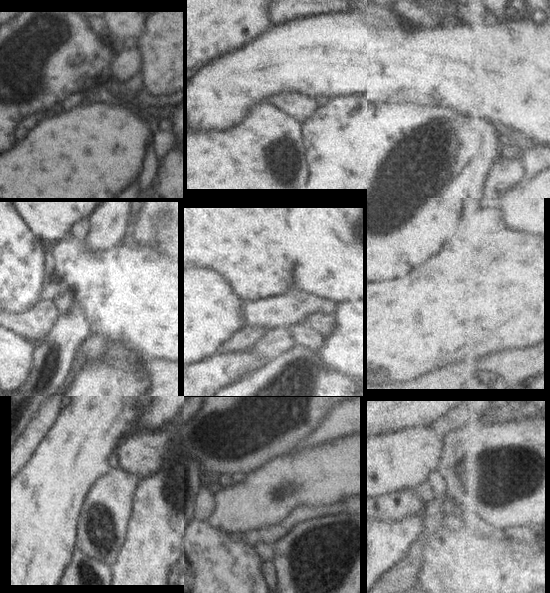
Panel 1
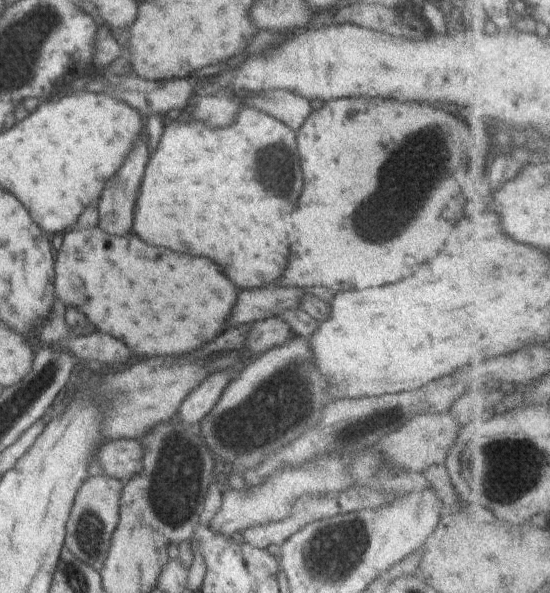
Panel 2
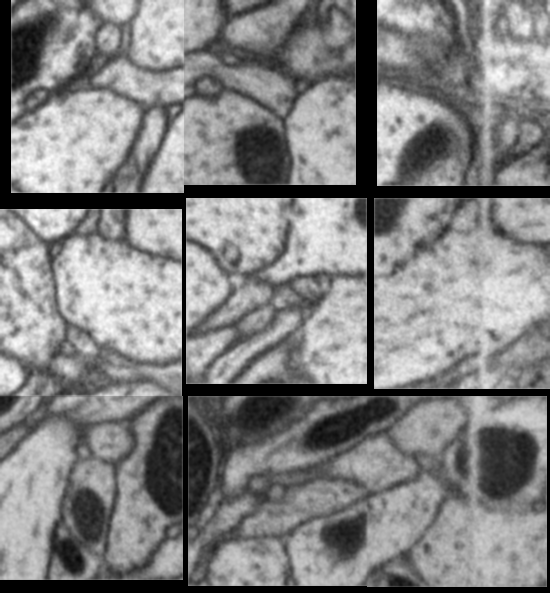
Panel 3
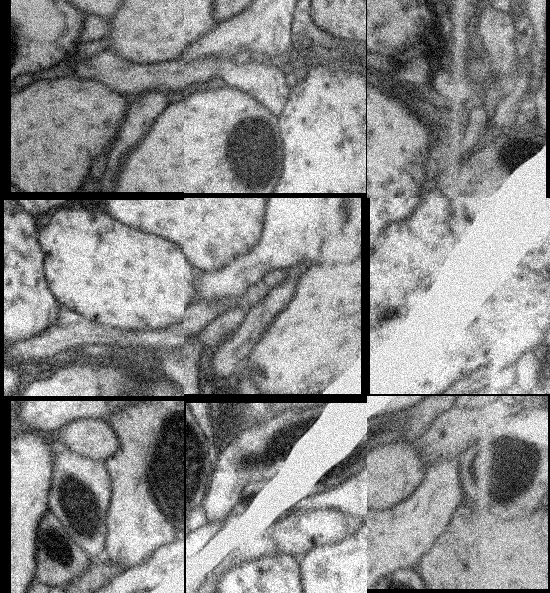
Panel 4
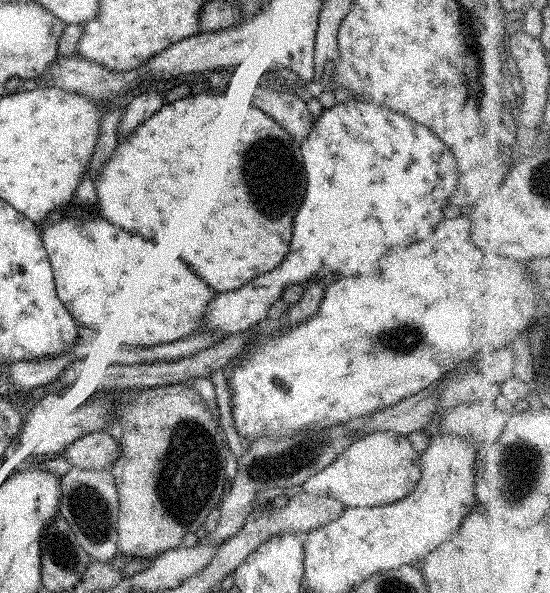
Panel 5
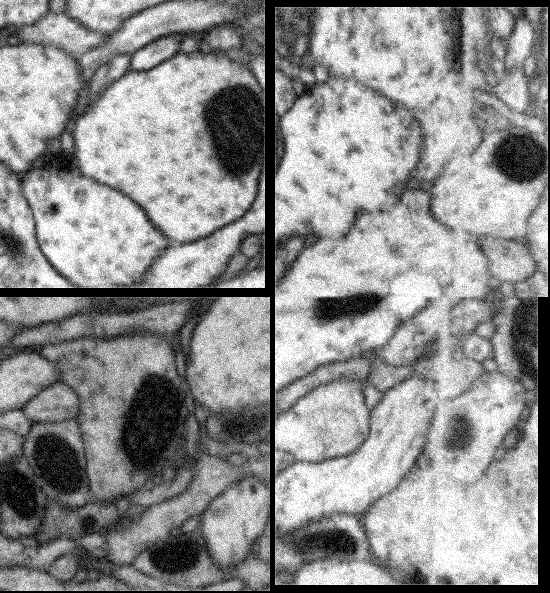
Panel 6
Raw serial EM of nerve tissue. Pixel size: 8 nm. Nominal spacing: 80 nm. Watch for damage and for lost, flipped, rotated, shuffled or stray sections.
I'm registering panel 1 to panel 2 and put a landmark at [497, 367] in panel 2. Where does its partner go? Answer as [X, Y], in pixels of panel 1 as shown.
[491, 360]

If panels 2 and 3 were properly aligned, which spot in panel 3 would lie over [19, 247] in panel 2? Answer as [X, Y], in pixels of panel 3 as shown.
[17, 258]

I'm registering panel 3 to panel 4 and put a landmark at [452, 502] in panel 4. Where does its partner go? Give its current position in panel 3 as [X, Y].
[442, 491]

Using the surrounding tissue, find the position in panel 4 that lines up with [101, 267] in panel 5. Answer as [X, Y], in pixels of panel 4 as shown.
[95, 257]

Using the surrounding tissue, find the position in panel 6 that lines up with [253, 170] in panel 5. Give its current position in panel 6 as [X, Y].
[223, 122]

